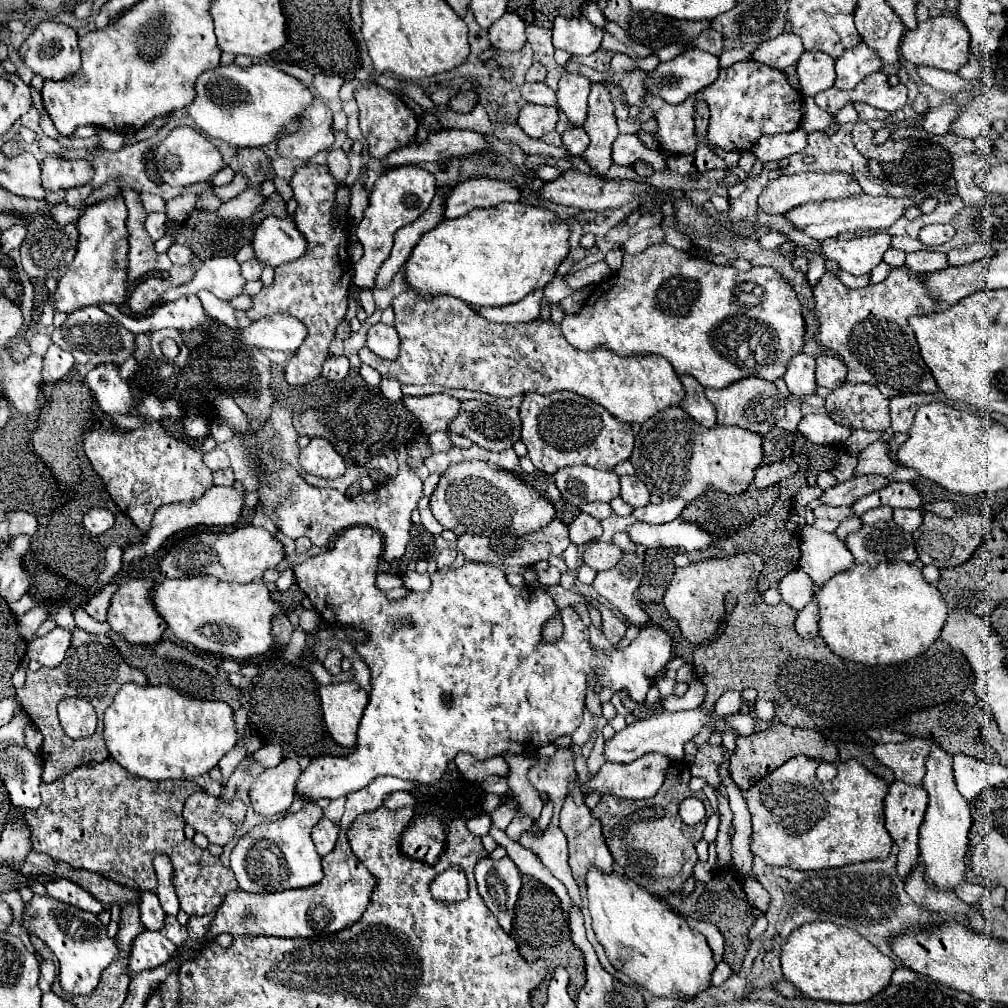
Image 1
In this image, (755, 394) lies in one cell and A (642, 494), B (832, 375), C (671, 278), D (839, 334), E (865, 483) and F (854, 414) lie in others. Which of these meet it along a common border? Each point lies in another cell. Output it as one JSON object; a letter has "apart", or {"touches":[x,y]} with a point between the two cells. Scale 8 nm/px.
{"A":"apart","B":"apart","C":{"touches":[740,379]},"D":"apart","E":"apart","F":"apart"}

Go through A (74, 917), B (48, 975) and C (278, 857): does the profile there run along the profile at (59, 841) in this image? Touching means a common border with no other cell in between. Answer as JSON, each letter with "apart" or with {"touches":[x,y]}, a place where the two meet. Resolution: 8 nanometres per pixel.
{"A":"apart","B":"apart","C":{"touches":[234,876]}}

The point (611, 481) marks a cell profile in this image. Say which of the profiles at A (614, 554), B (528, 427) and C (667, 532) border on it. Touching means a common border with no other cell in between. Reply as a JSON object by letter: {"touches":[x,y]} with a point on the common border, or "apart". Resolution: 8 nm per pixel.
{"A":"apart","B":{"touches":[584,465]},"C":"apart"}

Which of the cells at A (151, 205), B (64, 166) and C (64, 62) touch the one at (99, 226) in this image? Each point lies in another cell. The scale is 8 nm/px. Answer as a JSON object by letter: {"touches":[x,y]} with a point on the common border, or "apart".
{"A":"apart","B":"apart","C":"apart"}

